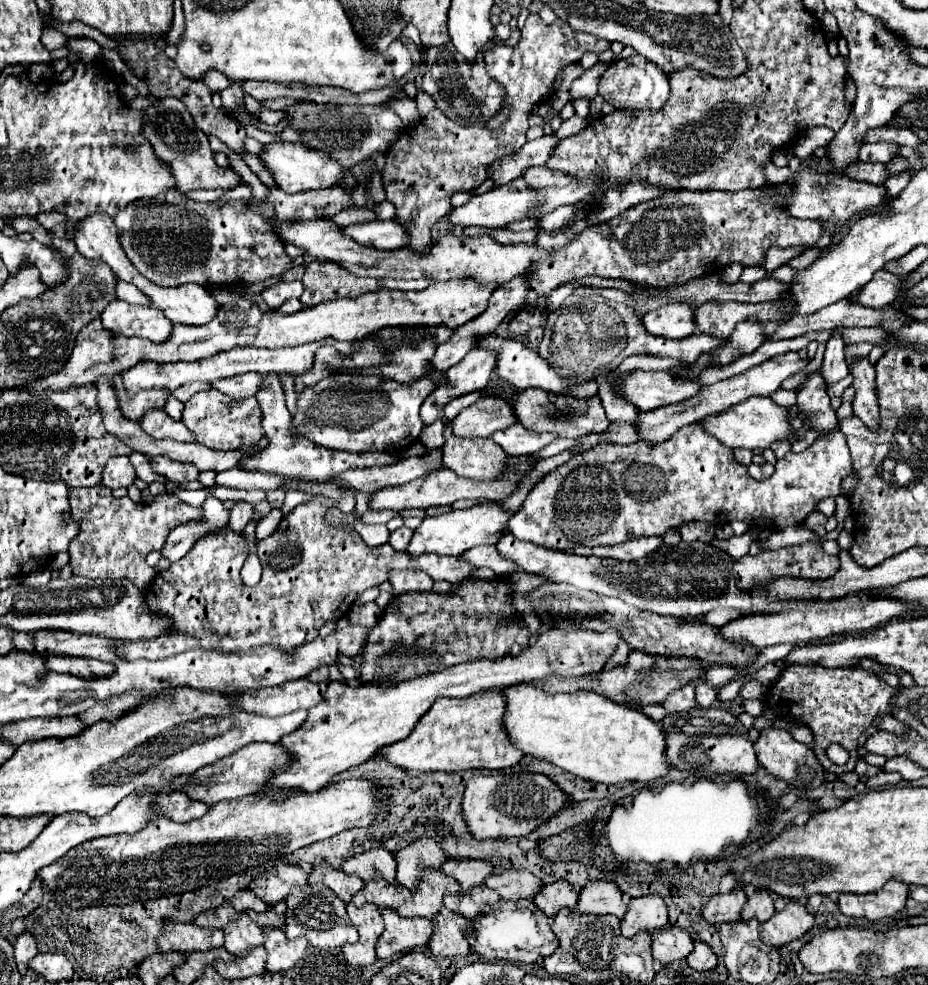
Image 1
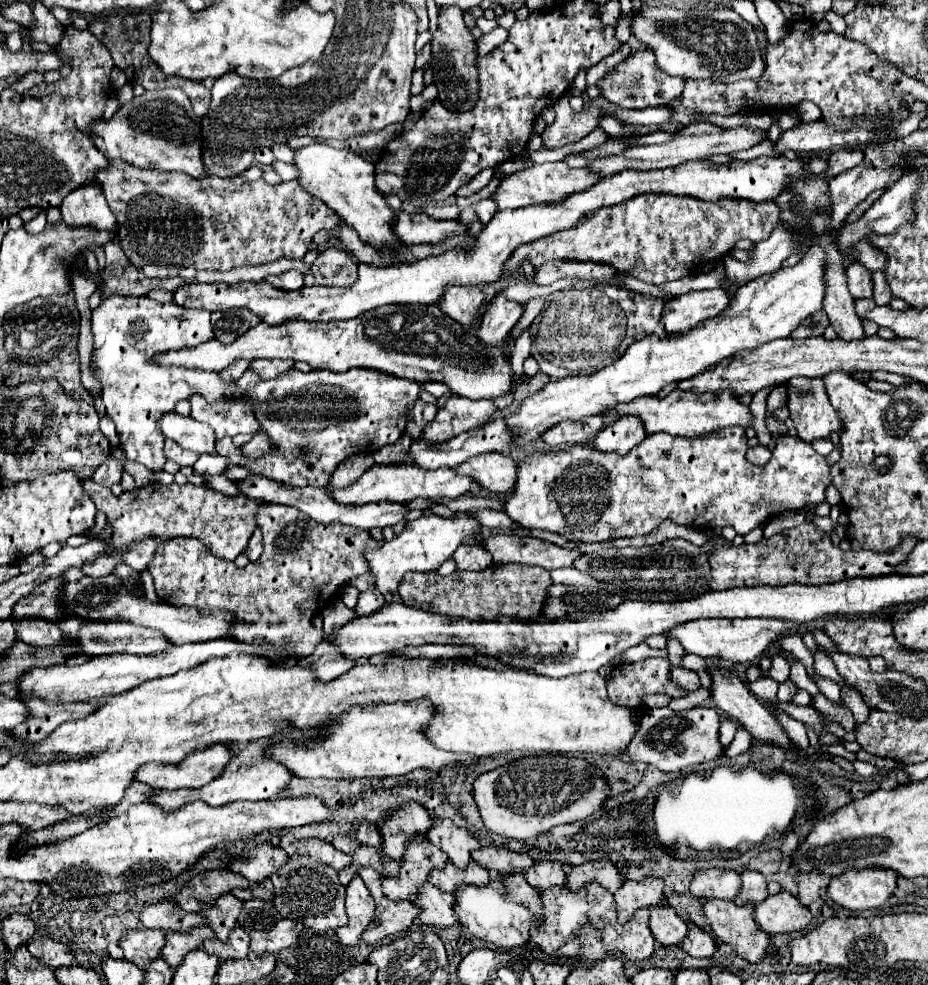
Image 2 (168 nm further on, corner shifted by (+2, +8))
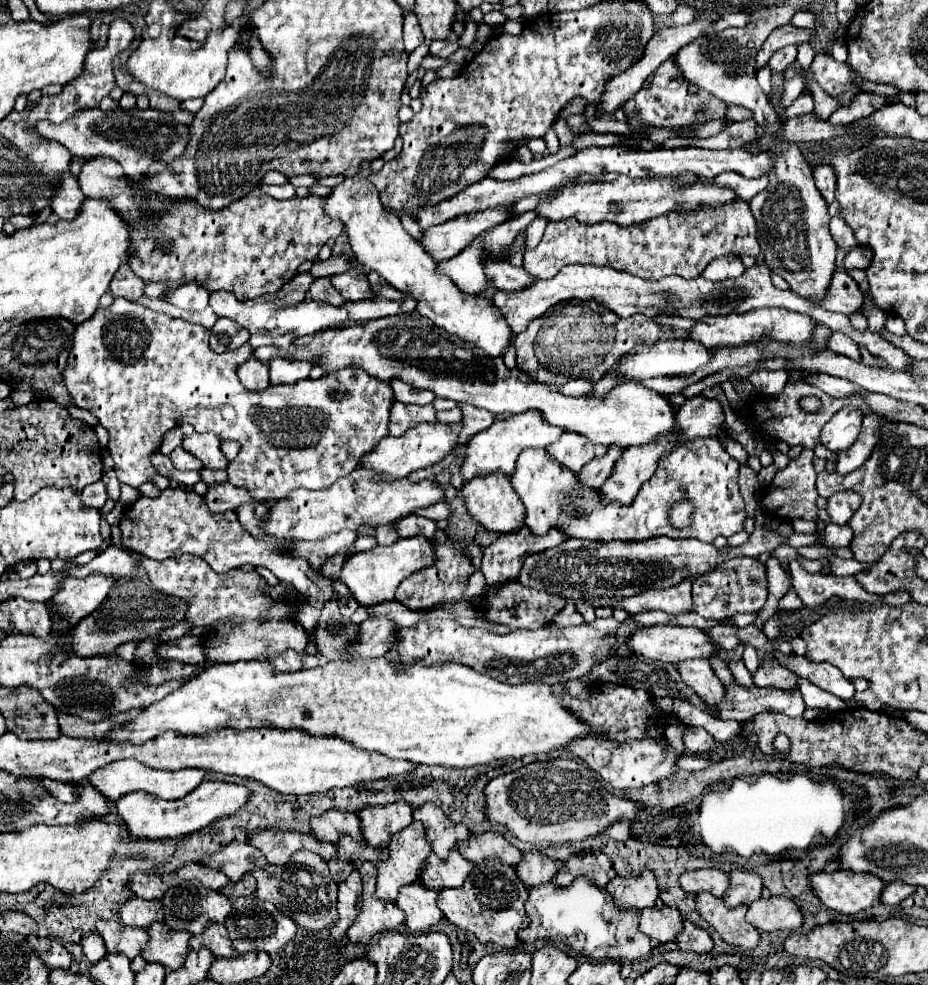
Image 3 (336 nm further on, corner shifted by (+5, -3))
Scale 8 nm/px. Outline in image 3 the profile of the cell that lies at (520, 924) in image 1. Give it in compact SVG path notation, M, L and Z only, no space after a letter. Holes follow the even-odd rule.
M478 863L462 887L442 889L438 893L438 909L450 923L474 933L480 943L492 943L500 949L514 949L518 945L518 931L526 929L530 923L524 911L526 899L528 889L518 879L514 867L506 867L502 863Z

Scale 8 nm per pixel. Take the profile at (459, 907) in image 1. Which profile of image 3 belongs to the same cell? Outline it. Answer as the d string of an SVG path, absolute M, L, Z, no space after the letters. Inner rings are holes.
M450 851L446 861L440 861L438 855L432 853L432 857L422 865L420 883L434 891L442 891L446 887L460 887L472 873L472 869L474 863L466 861L458 851Z

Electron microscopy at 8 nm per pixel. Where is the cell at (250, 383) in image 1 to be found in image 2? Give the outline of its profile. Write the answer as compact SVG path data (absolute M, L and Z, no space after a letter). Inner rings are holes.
M253 360L251 368L263 378L263 380L271 380L277 378L279 374L291 370L295 364L295 360Z

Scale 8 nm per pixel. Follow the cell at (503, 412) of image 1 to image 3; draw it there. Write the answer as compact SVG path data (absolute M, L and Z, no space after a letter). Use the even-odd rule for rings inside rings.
M420 423L420 425L412 427L410 431L406 431L402 437L382 439L382 443L378 443L378 449L374 449L370 455L366 455L366 459L362 459L360 465L366 469L374 469L378 473L376 479L408 477L412 471L426 469L426 467L440 463L456 447L460 431L462 431L462 423L454 423L454 425Z

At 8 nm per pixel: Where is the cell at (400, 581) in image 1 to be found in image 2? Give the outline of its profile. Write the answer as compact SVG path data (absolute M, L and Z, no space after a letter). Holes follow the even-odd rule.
M459 512L455 518L439 518L435 514L429 514L429 516L421 516L417 520L407 522L399 536L365 552L369 572L375 578L375 588L385 598L387 598L387 594L397 594L397 586L405 572L437 570L449 556L453 556L457 546L461 546L463 538L477 534L479 526L481 524L475 518L471 518L467 512Z

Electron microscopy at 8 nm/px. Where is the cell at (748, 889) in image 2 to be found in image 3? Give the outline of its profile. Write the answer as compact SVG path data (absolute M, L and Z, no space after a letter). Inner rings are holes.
M748 871L730 873L730 887L728 893L724 895L724 903L728 907L750 905L758 901L760 895L762 895L762 881L756 873L748 873Z

